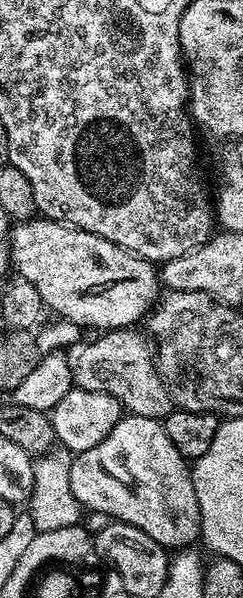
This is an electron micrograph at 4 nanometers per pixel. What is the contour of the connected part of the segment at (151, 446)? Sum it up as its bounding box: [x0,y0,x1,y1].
[69,415,182,532]

